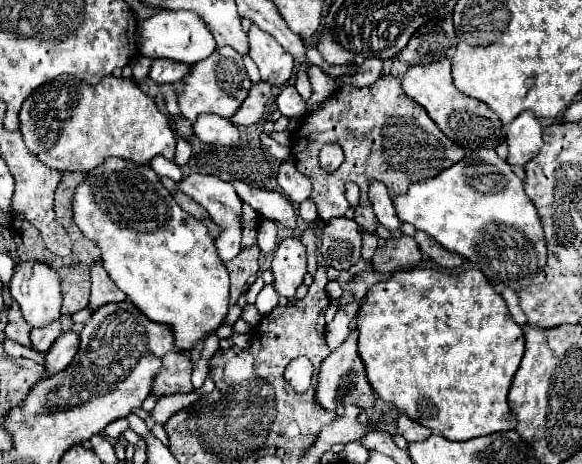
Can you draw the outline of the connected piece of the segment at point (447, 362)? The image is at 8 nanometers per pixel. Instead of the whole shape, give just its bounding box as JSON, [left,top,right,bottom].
[358,269,524,441]

